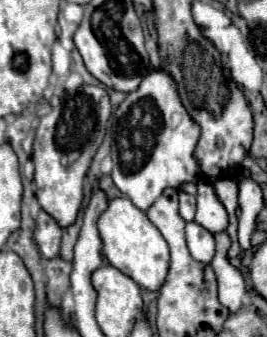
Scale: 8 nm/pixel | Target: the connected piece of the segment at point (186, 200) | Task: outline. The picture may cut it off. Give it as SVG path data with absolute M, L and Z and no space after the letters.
M181 192L179 194L179 214L183 216L185 222L191 222L194 220L195 216L195 198Z

